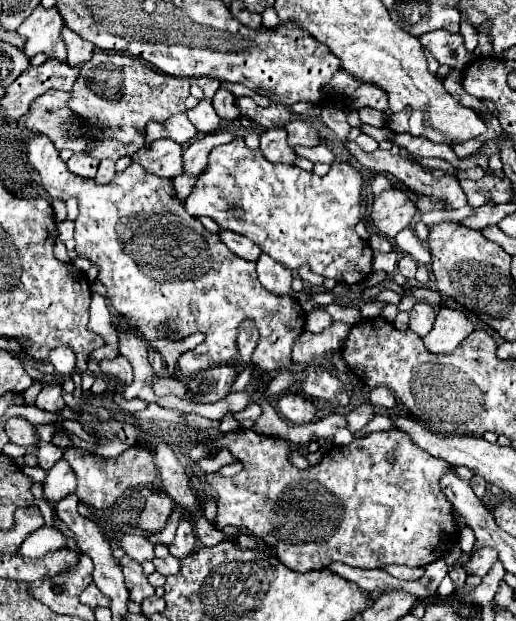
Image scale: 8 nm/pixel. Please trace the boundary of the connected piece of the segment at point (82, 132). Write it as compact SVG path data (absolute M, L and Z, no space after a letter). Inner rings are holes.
M46 91L30 103L30 111L24 115L24 123L30 131L44 133L52 139L56 149L72 149L74 153L84 149L88 129L82 129L80 121L66 105L66 91Z

